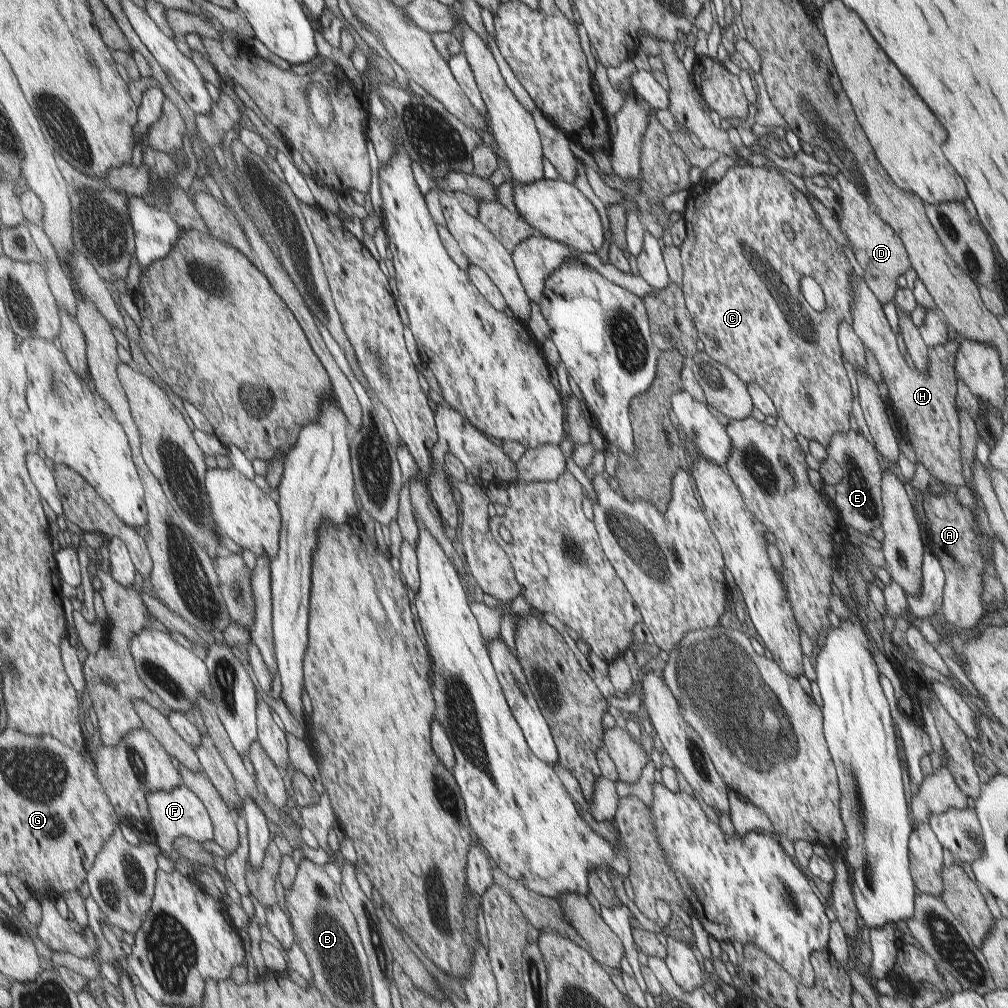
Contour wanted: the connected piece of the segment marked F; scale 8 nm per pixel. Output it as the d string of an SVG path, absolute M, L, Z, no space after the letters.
M179 786L170 791L151 791L147 792L147 804L151 816L151 828L154 832L156 841L160 850L166 853L172 853L173 842L181 836L189 836L191 840L199 842L215 841L213 837L214 828L210 818L207 805L201 802L201 799L189 790L187 786Z

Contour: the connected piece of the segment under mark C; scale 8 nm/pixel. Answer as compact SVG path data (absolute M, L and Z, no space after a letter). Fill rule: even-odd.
M749 162L746 165L734 165L712 184L702 182L699 187L693 186L689 190L690 202L687 203L683 214L685 224L685 238L679 249L683 278L681 291L685 306L691 315L697 336L703 342L703 350L709 358L717 360L719 364L727 366L741 382L755 383L769 396L776 410L776 416L781 418L794 434L800 434L806 440L816 440L826 448L832 435L851 431L851 416L855 416L855 384L851 384L851 372L847 372L847 360L843 360L842 345L839 344L839 327L843 322L851 323L853 311L854 293L851 288L851 260L847 260L847 248L839 244L839 240L833 240L831 232L823 228L823 220L815 216L815 204L807 200L807 194L795 188L781 174L777 174L775 168L769 166L753 166ZM803 276L809 276L817 282L823 293L824 307L821 312L813 310L807 300L801 296L799 280Z

